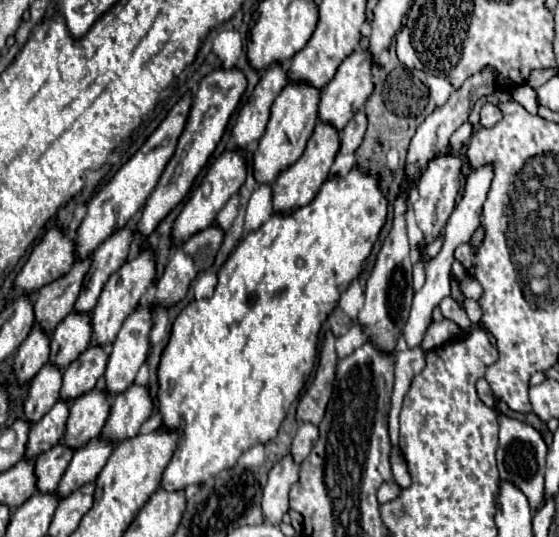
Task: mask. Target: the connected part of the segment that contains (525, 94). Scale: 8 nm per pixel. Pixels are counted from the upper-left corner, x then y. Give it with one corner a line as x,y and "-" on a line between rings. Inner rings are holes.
524,84
524,86
518,86
518,88
514,88
512,90
512,98
518,102
518,104
522,104
530,114
536,114
538,112
538,102
536,102
536,92
528,86
528,84

